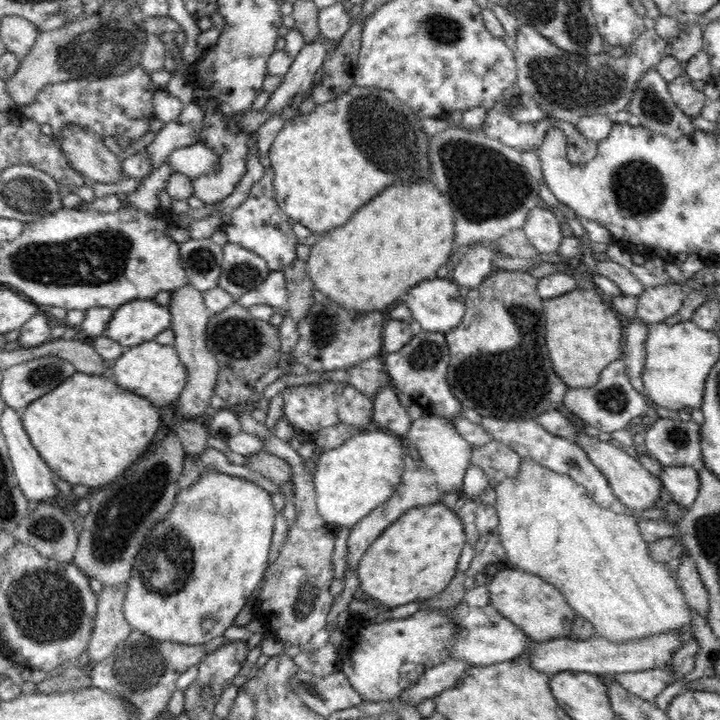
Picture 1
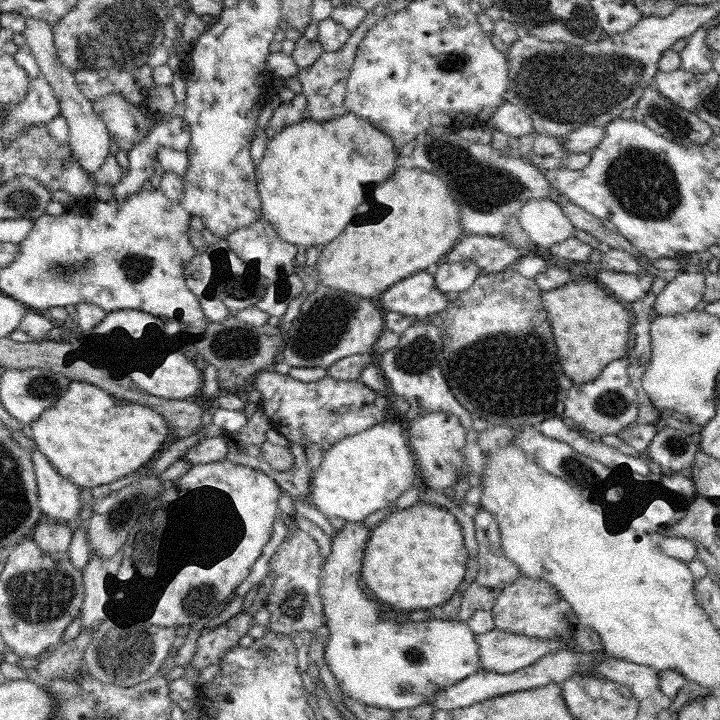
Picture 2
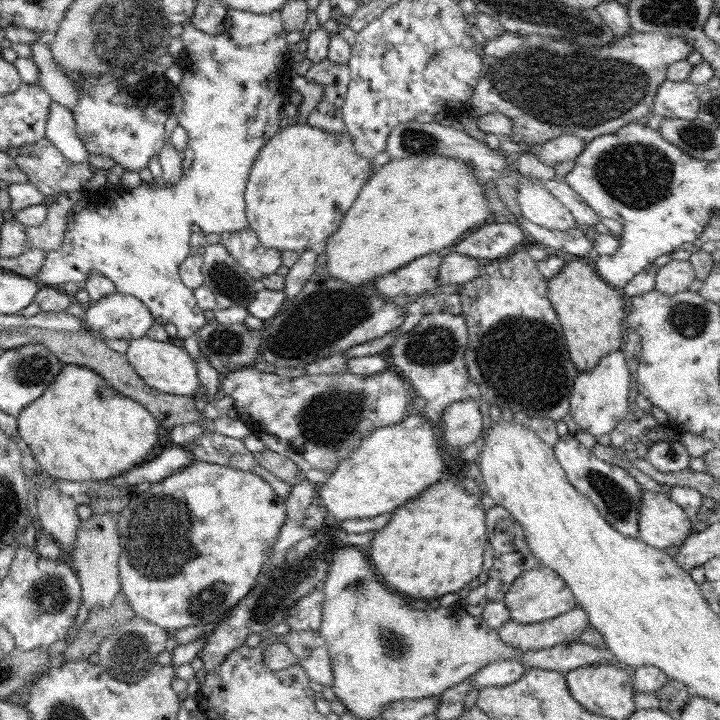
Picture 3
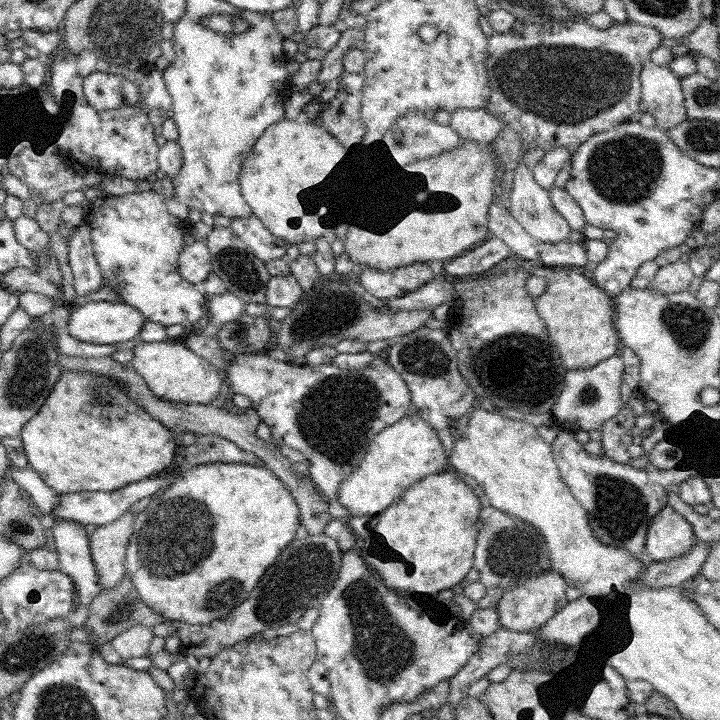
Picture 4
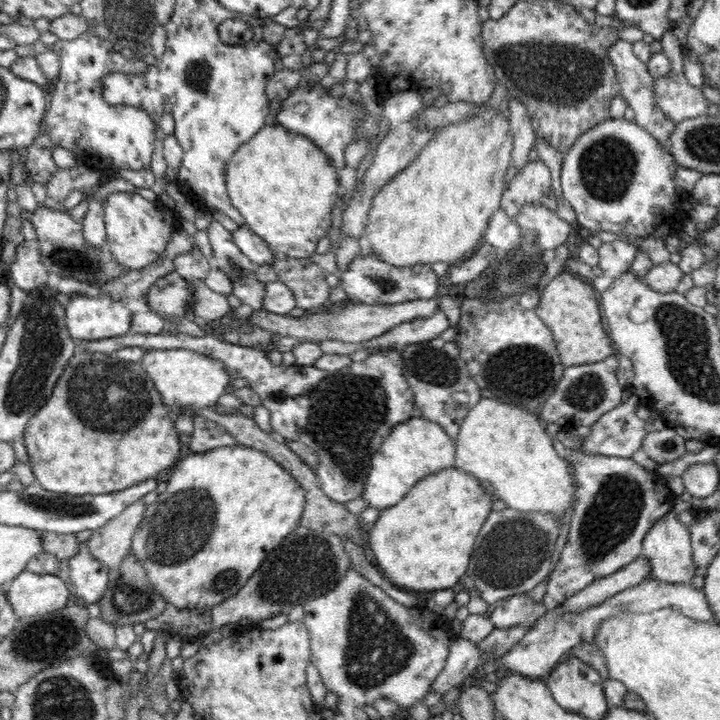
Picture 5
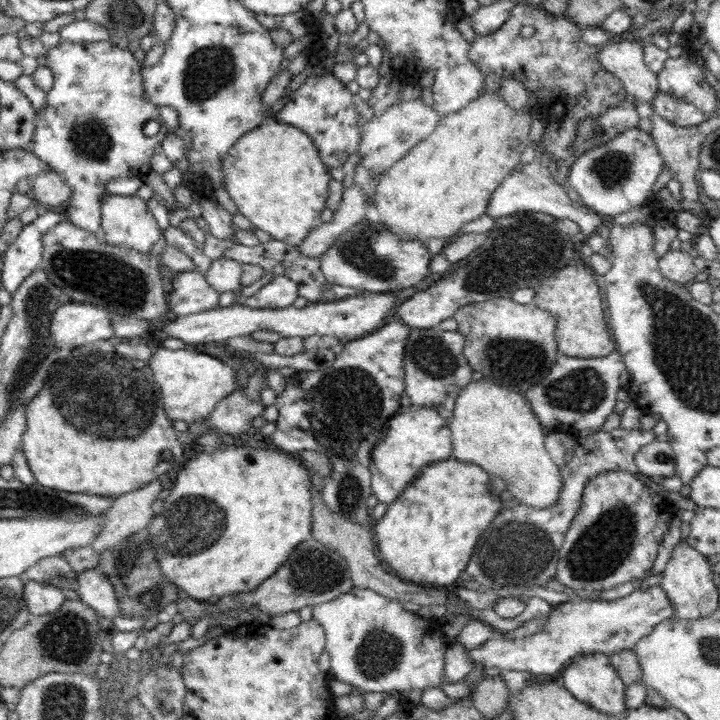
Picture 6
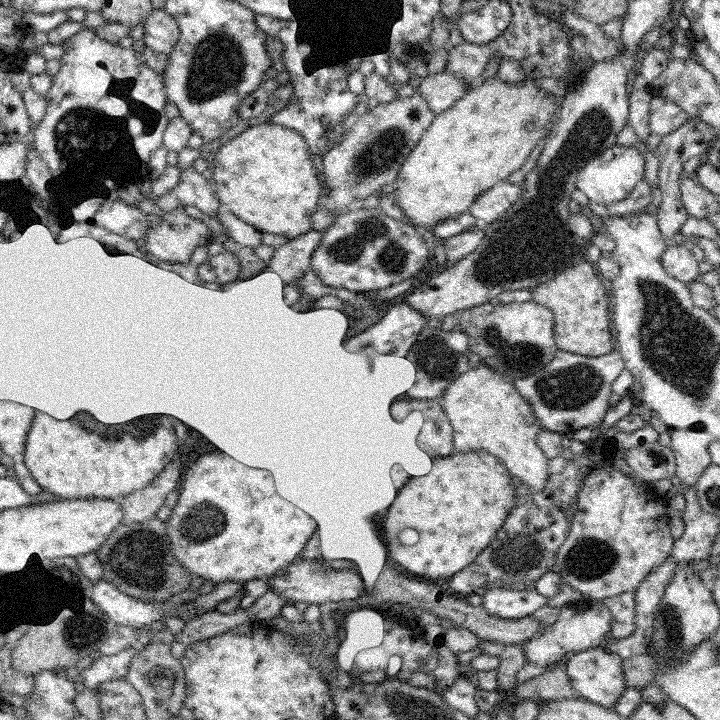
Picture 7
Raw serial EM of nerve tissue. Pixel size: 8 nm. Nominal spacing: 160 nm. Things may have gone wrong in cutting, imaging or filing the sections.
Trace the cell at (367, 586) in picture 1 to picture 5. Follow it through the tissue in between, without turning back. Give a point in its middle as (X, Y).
(425, 542)

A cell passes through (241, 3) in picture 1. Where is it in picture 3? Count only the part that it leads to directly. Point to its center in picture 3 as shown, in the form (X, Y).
(137, 242)

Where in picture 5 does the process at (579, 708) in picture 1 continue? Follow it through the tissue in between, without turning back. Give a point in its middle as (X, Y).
(575, 687)

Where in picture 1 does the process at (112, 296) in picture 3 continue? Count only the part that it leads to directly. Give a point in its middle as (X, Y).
(141, 321)

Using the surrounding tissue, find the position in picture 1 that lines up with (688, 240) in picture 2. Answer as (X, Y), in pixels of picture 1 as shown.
(669, 241)

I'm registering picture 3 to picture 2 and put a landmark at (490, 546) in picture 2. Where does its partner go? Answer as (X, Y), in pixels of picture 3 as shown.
(502, 537)

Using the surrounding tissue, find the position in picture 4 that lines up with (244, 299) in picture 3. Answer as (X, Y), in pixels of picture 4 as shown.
(256, 287)

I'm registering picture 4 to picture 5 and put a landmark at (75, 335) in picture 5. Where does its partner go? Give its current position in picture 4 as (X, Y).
(70, 339)

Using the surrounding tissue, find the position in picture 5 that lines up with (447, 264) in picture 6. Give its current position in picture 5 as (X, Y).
(451, 276)

